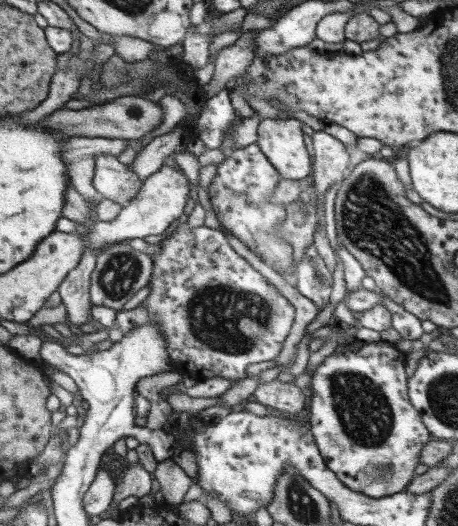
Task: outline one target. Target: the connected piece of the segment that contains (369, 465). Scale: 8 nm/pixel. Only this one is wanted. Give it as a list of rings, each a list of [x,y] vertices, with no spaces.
[[[374,342],[372,344],[364,344],[363,349],[358,349],[354,345],[338,345],[335,353],[327,357],[314,371],[312,379],[312,397],[310,403],[310,423],[311,430],[315,435],[315,440],[319,444],[321,455],[327,460],[328,467],[336,472],[338,479],[351,487],[354,491],[368,495],[374,499],[382,499],[391,495],[404,492],[408,486],[411,485],[412,480],[415,478],[414,469],[420,463],[420,452],[422,448],[434,439],[431,431],[428,429],[427,424],[424,423],[423,416],[416,409],[415,404],[412,403],[410,383],[408,373],[406,373],[406,355],[399,351],[394,345],[390,343]]]

